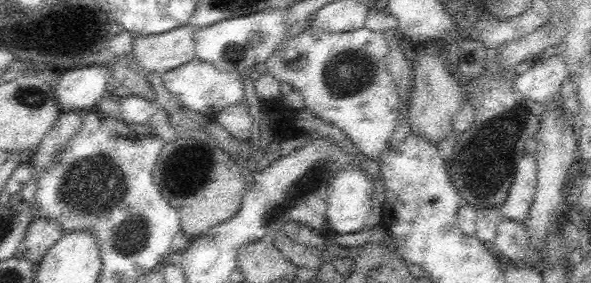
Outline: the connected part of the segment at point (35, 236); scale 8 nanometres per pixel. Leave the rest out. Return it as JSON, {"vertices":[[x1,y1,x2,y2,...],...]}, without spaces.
{"vertices":[[33,217,25,232,22,246,24,258,37,265,45,253,63,237,63,234,61,226,56,221]]}

